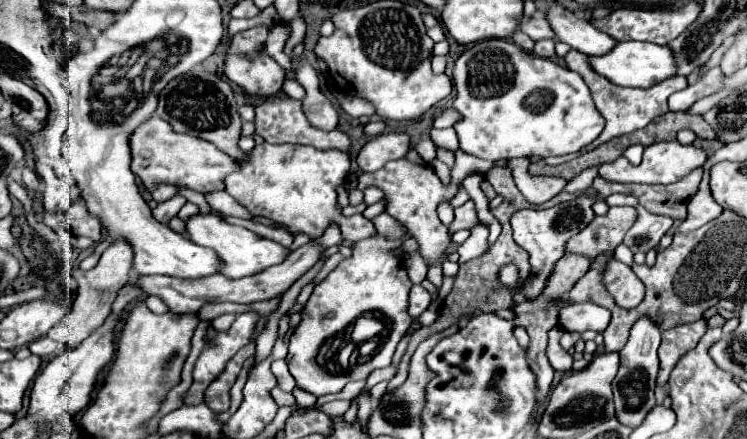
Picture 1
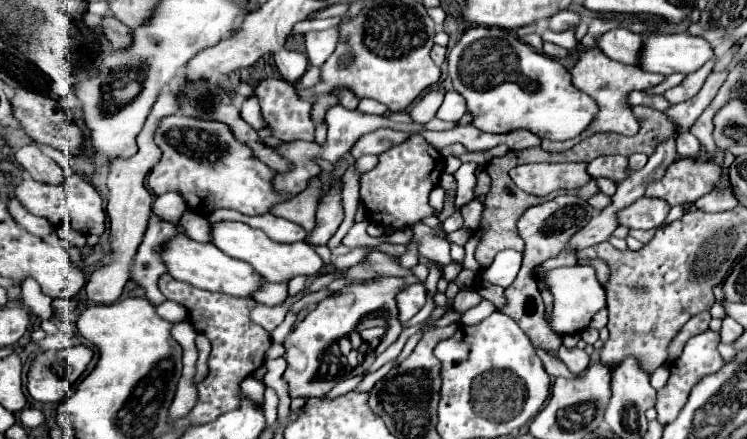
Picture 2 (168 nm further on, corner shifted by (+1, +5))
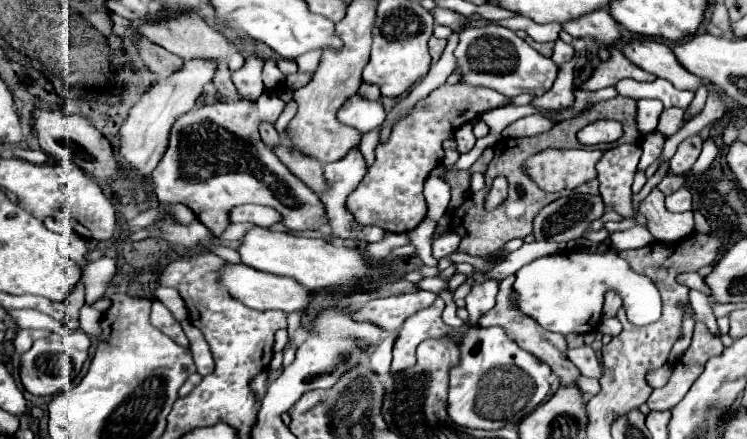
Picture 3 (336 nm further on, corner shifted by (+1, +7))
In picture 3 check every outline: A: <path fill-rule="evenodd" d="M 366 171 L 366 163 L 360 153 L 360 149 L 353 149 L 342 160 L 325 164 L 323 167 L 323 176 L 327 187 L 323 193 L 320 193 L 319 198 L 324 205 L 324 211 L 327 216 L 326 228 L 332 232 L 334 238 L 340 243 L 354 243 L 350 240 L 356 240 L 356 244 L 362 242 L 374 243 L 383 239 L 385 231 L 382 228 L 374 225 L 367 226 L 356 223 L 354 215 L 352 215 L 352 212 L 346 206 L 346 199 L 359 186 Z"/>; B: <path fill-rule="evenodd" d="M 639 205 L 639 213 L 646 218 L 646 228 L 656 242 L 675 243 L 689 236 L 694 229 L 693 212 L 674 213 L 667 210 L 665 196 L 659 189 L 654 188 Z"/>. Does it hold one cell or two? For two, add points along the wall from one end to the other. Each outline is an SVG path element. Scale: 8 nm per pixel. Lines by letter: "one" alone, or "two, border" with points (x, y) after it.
A: one
B: one

